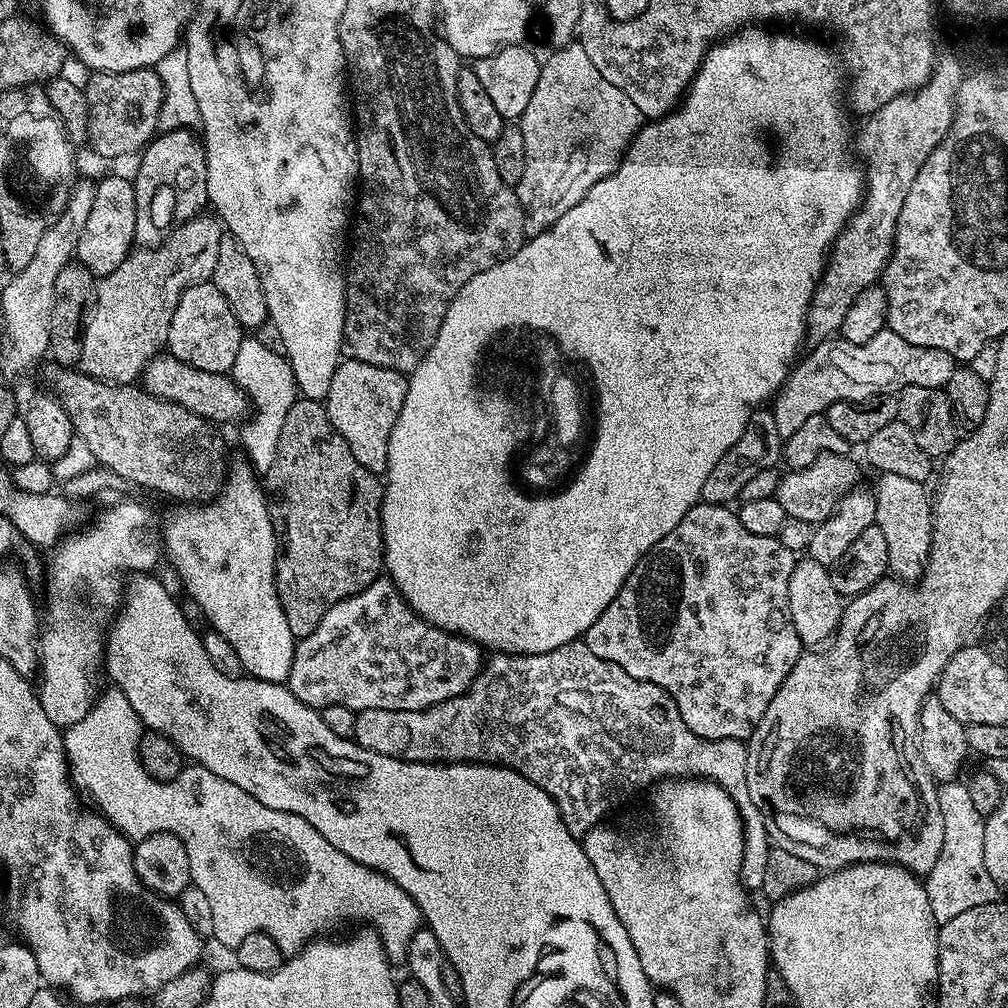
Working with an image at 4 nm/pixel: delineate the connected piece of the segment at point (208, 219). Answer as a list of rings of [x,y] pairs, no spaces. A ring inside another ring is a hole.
[[[201,214],[195,216],[193,220],[187,220],[182,226],[178,226],[168,237],[164,243],[159,244],[157,248],[149,248],[147,246],[137,247],[128,253],[128,257],[122,262],[122,266],[118,266],[118,270],[114,270],[114,274],[106,274],[96,280],[96,290],[94,299],[90,305],[90,311],[87,313],[84,321],[84,337],[82,338],[82,354],[80,355],[79,371],[84,372],[88,376],[93,376],[96,380],[101,380],[103,384],[130,384],[141,379],[145,365],[149,363],[156,355],[167,345],[168,331],[170,330],[170,318],[174,318],[174,310],[178,306],[178,302],[182,298],[182,294],[191,284],[211,281],[214,274],[214,266],[218,266],[218,246],[222,242],[222,238],[226,234],[226,229],[219,219],[212,214]]]

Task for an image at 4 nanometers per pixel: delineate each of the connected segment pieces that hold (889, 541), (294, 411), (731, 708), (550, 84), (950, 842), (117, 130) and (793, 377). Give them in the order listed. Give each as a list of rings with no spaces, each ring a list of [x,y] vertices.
[[[881,473],[874,487],[876,498],[876,525],[885,535],[889,571],[905,583],[919,581],[928,563],[932,549],[932,506],[931,497],[925,483],[911,481],[896,474]]]
[[[297,398],[293,405],[290,406],[289,413],[286,414],[281,437],[278,438],[277,453],[274,456],[273,465],[270,466],[270,470],[267,472],[266,481],[268,481],[268,484],[266,482],[267,491],[271,495],[272,492],[276,495],[276,501],[273,499],[270,504],[272,524],[276,528],[278,537],[276,593],[280,599],[282,610],[286,614],[290,634],[297,638],[309,636],[314,634],[314,630],[322,622],[322,618],[326,614],[326,610],[330,610],[330,606],[342,602],[347,596],[353,596],[362,590],[366,590],[366,586],[370,586],[371,583],[382,576],[382,569],[384,568],[384,527],[380,521],[380,501],[384,499],[384,485],[377,473],[366,470],[366,466],[362,466],[362,462],[358,462],[358,458],[354,458],[354,454],[350,454],[350,446],[346,446],[342,434],[338,434],[338,430],[334,430],[334,426],[328,417],[328,411],[324,409],[323,403],[318,400],[305,400],[303,398]]]
[[[698,502],[688,511],[686,518],[682,518],[682,522],[678,522],[678,526],[674,526],[674,530],[670,530],[670,534],[666,534],[662,542],[653,546],[638,562],[638,566],[634,566],[630,578],[626,578],[622,590],[618,590],[614,602],[610,602],[610,606],[606,606],[602,614],[598,614],[594,626],[590,626],[590,630],[584,632],[583,642],[586,646],[590,646],[591,652],[598,654],[598,658],[606,658],[606,662],[614,662],[614,666],[622,666],[622,670],[626,670],[630,678],[638,678],[642,682],[654,682],[654,686],[662,686],[662,690],[666,690],[674,698],[678,706],[678,714],[682,714],[682,722],[686,722],[686,726],[690,726],[694,734],[707,740],[747,741],[758,726],[762,714],[766,714],[766,706],[770,706],[770,698],[778,694],[778,686],[782,686],[786,674],[794,670],[794,662],[798,662],[798,658],[802,655],[798,630],[794,630],[794,622],[790,618],[790,574],[794,570],[797,559],[797,553],[786,550],[786,546],[782,546],[779,538],[750,534],[750,530],[742,527],[742,522],[731,507]]]
[[[579,42],[557,48],[551,54],[553,56],[540,65],[538,86],[534,86],[534,95],[518,121],[522,138],[526,138],[526,170],[522,170],[522,178],[515,189],[524,211],[524,234],[528,238],[547,232],[551,224],[570,210],[570,206],[578,206],[578,202],[586,198],[590,186],[602,182],[602,178],[612,173],[620,164],[628,143],[646,123],[638,106],[634,106],[618,86],[606,82],[606,78],[598,74],[594,62],[590,62]]]
[[[943,781],[936,789],[939,809],[943,816],[943,846],[938,862],[924,880],[927,901],[937,925],[958,917],[963,911],[976,906],[995,903],[1000,889],[986,869],[985,862],[985,817],[979,814],[970,792],[961,781]]]
[[[139,68],[125,72],[97,72],[86,84],[84,96],[92,115],[90,144],[100,156],[128,156],[148,147],[148,141],[161,127],[163,79],[156,68]]]
[[[887,330],[874,334],[870,342],[851,344],[829,338],[811,350],[813,352],[808,357],[805,355],[788,373],[788,380],[781,386],[771,409],[782,438],[794,434],[806,418],[827,413],[834,402],[865,400],[884,393],[898,394],[906,386],[944,388],[958,366],[957,360],[946,354],[946,350],[914,346],[906,342],[906,338],[898,338],[898,334]]]

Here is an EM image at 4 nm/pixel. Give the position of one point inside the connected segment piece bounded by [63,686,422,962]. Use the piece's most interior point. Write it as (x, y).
(262, 870)

